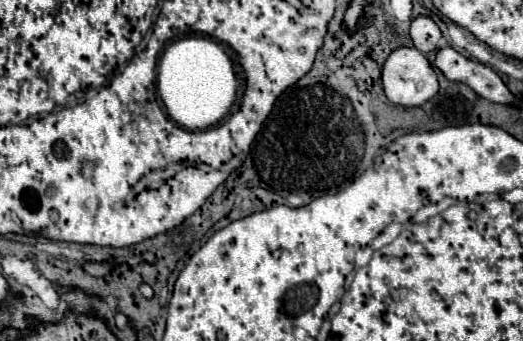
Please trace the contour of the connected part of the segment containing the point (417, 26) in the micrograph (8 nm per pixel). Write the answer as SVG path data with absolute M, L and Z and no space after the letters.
M417 17L411 21L411 39L421 53L435 51L439 37L441 37L441 31L429 17Z

